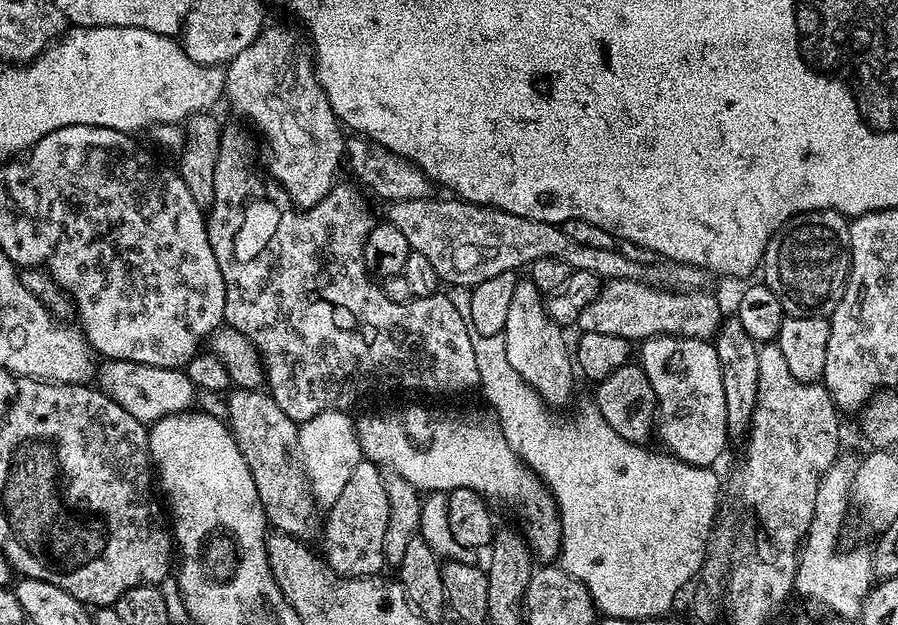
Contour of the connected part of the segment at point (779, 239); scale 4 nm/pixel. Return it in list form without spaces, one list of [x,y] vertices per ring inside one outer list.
[[[805,212],[773,236],[764,251],[762,282],[782,302],[785,316],[828,318],[838,306],[852,269],[849,221],[841,212]]]

